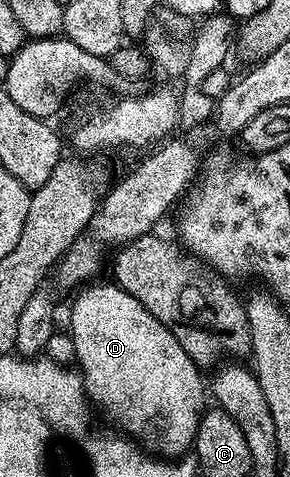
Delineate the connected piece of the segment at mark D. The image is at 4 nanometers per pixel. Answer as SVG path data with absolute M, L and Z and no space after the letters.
M89 283L76 290L77 298L69 309L67 331L73 337L77 359L76 368L85 382L88 398L105 411L113 421L122 425L140 448L161 459L180 458L188 447L194 444L197 435L197 424L206 408L207 381L201 378L202 370L193 362L191 355L179 347L179 339L135 299L127 295L115 283L97 285Z

